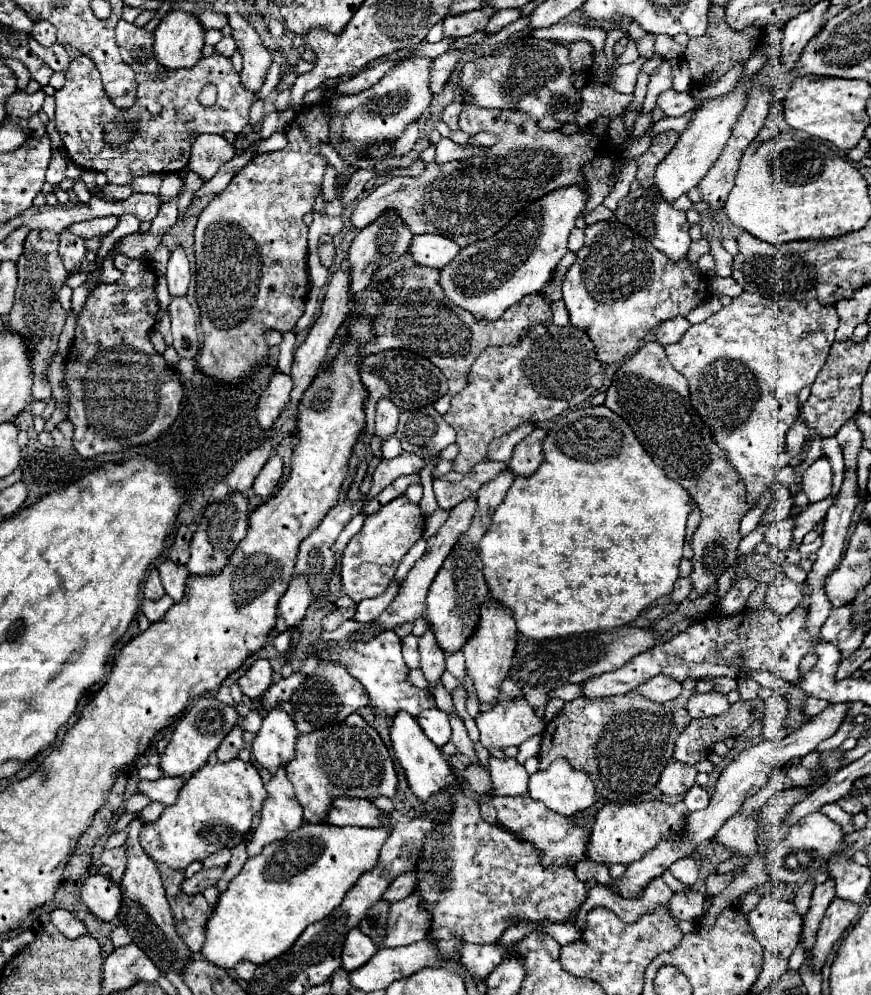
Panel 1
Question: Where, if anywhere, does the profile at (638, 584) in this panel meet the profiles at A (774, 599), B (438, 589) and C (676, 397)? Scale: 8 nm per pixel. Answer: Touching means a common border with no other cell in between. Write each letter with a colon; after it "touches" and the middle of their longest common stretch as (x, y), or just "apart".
A: apart
B: touches (486, 533)
C: touches (647, 451)

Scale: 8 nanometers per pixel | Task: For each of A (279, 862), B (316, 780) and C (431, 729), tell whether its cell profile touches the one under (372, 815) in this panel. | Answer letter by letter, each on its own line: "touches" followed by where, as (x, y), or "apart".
A: touches (355, 825)
B: touches (343, 796)
C: apart

